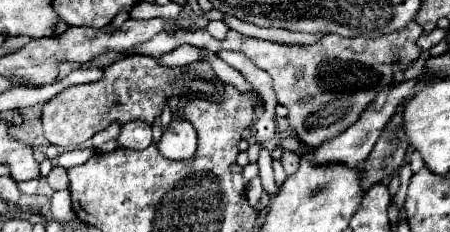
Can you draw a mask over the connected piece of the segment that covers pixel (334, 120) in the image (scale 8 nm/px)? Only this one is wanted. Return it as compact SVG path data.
M410 21L402 31L374 41L362 39L362 37L346 39L338 35L324 35L312 45L286 45L286 43L246 37L238 31L228 31L226 39L218 43L202 27L194 31L172 31L172 33L162 31L154 39L146 41L144 45L132 47L132 51L136 53L138 49L138 55L158 57L162 53L168 53L188 43L194 47L206 47L214 53L218 53L220 49L244 53L252 63L256 63L260 69L270 73L278 103L288 109L288 115L286 115L288 125L296 131L296 135L302 141L306 141L306 145L316 147L324 139L332 139L334 135L350 127L350 123L354 123L364 111L364 107L376 97L376 89L394 79L392 61L396 61L402 55L402 47L404 47L404 67L410 61L418 59L420 55L420 49L416 47L418 35L422 35L422 29L418 29L416 23Z

